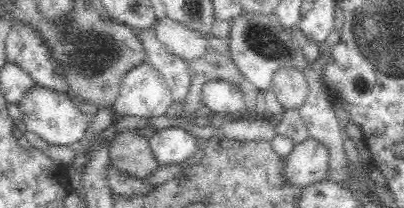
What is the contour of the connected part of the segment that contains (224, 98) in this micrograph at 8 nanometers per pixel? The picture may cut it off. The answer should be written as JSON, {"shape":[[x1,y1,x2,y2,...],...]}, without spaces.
{"shape":[[219,79,209,81,203,87,202,105,216,113,246,113,243,94,231,83]]}

